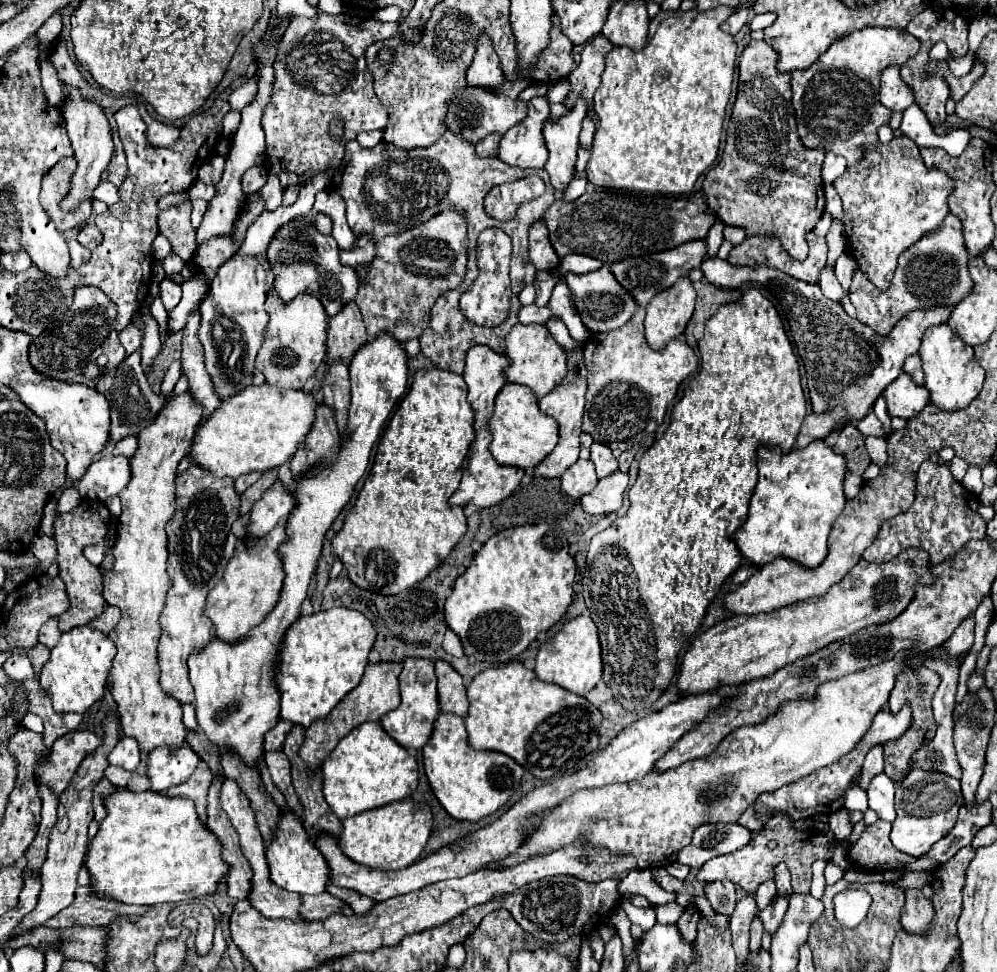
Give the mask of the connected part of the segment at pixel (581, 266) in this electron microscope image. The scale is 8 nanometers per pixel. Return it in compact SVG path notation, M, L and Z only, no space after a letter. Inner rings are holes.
M569 256L569 258L563 258L561 260L561 270L559 270L559 274L563 276L567 270L571 270L571 272L577 272L577 274L583 274L583 272L593 272L593 270L597 270L601 266L601 262L599 260L595 260L595 258L589 258L589 256Z

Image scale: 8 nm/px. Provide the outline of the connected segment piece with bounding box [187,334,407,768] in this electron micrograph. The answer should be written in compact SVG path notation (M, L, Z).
M381 334L375 342L365 344L353 356L353 362L349 366L349 374L351 374L351 406L349 406L347 430L341 436L341 448L339 448L337 458L333 462L329 462L329 460L317 462L299 480L293 478L291 484L283 482L283 486L295 498L295 508L287 516L287 524L285 524L287 540L279 546L279 554L281 554L281 562L283 562L283 570L285 570L285 582L283 582L283 588L281 588L279 602L265 616L265 620L251 630L251 634L245 640L229 644L229 642L219 642L217 638L213 638L199 654L191 654L189 662L187 662L189 664L189 680L191 680L191 686L195 690L195 714L197 714L199 728L209 738L209 742L213 742L219 748L219 754L233 752L241 758L243 764L247 764L251 768L259 768L259 758L263 756L263 734L267 730L271 730L279 720L277 686L275 686L275 680L273 680L273 664L275 664L273 658L277 658L277 652L281 648L281 640L283 640L285 630L301 614L301 602L307 598L307 588L309 588L309 582L311 582L315 570L317 570L317 562L319 562L319 556L321 556L323 536L331 528L333 520L339 516L343 506L349 502L359 478L365 474L373 442L377 440L377 436L379 436L387 416L391 414L395 402L405 394L405 388L407 388L407 354L393 336Z

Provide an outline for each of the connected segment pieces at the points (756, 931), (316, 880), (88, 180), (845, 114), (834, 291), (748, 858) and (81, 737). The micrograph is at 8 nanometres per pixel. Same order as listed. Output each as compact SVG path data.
M755 916L753 922L751 922L751 952L759 952L759 948L761 948L761 934L763 934L763 924L761 924L759 916Z
M283 812L279 822L277 822L277 830L275 830L275 838L271 842L269 848L265 848L265 856L267 856L267 864L271 870L271 878L277 886L289 890L289 892L297 892L297 894L323 894L325 886L329 884L329 868L327 862L323 860L321 852L311 844L307 832L303 830L299 818L291 812Z
M71 88L61 108L63 108L63 118L67 122L67 132L69 132L69 138L71 138L73 150L75 150L75 158L77 158L77 170L71 180L69 196L61 202L61 206L65 210L71 210L79 202L93 196L93 190L99 184L101 172L107 168L109 158L113 156L113 140L111 140L111 128L109 128L107 116L105 116L103 108L97 102L93 102L93 98L87 98L81 92L77 92L75 88Z
M865 26L829 46L813 66L791 72L793 108L801 142L807 148L823 146L841 154L847 164L863 158L865 144L877 144L877 128L889 124L891 112L879 104L879 76L891 64L905 64L919 52L919 42L911 34L893 28Z
M825 264L825 270L821 272L821 276L819 276L819 282L817 282L817 284L821 286L823 294L825 294L827 298L831 298L831 300L839 300L839 298L843 296L843 288L841 288L841 284L839 284L839 282L837 282L837 278L835 278L833 268L829 268L827 264Z
M773 814L773 818L769 818L769 822L765 822L763 830L753 834L753 838L749 840L747 846L743 846L741 850L735 850L731 854L711 858L709 862L705 862L701 866L701 870L697 872L697 878L701 882L715 882L715 880L727 878L733 884L741 886L747 894L755 894L761 882L775 876L775 866L779 862L785 862L791 876L795 878L795 892L807 894L809 884L811 884L811 864L819 858L829 860L833 844L837 844L837 840L825 838L825 834L815 828L811 830L811 834L801 832L801 830L795 832L795 826L793 826L793 820L789 818L789 814Z
M75 730L55 740L49 762L37 770L37 780L53 786L53 794L61 794L71 782L81 760L101 744L101 738L89 730Z

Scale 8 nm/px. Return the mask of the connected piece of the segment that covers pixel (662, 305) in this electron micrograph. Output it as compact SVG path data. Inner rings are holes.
M679 278L677 284L673 284L669 290L663 290L661 294L657 294L649 306L647 306L647 318L645 318L645 338L647 344L653 350L661 350L665 348L673 338L681 336L691 314L695 308L695 288L689 282L689 278Z

